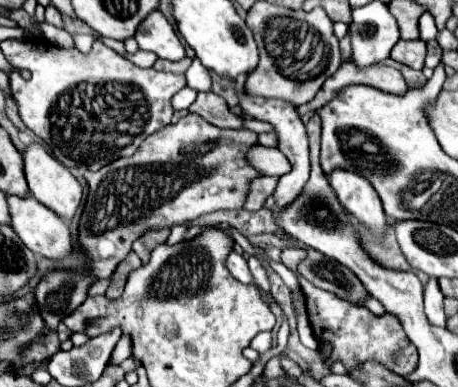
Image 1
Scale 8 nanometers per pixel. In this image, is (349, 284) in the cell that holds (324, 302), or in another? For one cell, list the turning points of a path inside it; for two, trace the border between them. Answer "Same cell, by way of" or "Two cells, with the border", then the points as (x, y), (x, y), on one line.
Two cells, with the border (306, 250), (306, 258), (298, 266), (300, 276), (308, 279), (315, 287), (324, 289), (329, 293), (334, 293), (337, 297), (353, 305), (363, 305)

